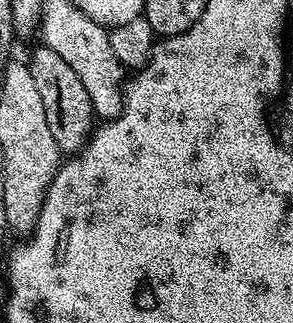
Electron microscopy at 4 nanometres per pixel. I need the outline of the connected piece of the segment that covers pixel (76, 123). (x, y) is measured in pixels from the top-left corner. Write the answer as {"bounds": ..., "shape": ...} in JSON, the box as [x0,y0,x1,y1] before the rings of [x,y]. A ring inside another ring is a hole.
{"bounds":[27,45,94,157],"shape":[[[43,45],[37,46],[32,59],[27,60],[30,77],[34,77],[34,86],[42,96],[42,105],[46,109],[46,122],[50,125],[50,133],[54,141],[58,141],[58,149],[65,156],[75,157],[84,150],[94,130],[94,116],[90,105],[90,93],[86,93],[78,73],[54,53],[54,49]]]}

